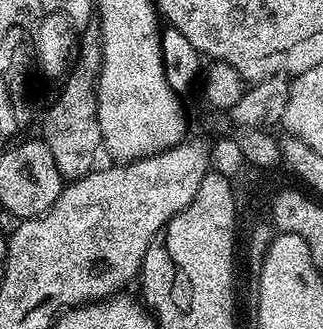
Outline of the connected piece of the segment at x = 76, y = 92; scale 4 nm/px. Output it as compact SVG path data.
M90 25L81 32L81 48L77 51L73 72L60 84L55 95L57 100L48 104L49 112L45 115L40 134L47 149L51 149L51 157L55 157L55 165L65 181L82 179L86 173L94 170L98 166L97 154L103 151L97 116L97 78L102 61L101 28Z

